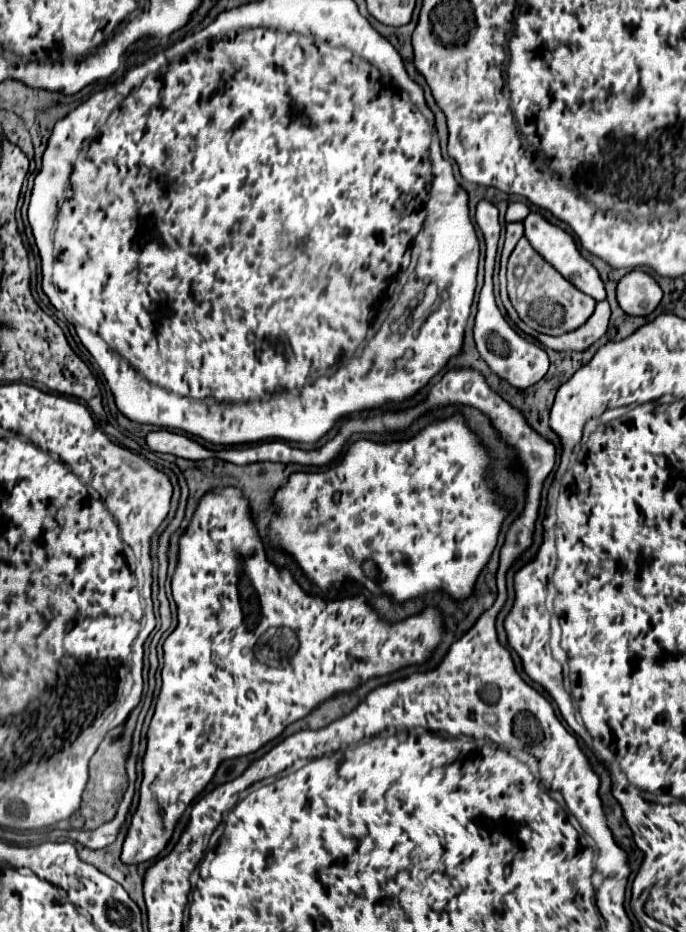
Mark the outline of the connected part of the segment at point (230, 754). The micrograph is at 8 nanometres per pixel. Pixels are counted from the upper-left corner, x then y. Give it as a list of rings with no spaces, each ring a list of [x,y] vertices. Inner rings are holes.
[[[218,488],[216,492],[208,492],[208,496],[204,496],[200,500],[188,530],[180,538],[180,560],[178,560],[178,566],[176,566],[176,572],[174,572],[174,578],[172,578],[172,596],[174,596],[174,602],[178,606],[178,626],[164,642],[164,658],[166,660],[164,660],[164,668],[162,668],[162,688],[160,688],[160,694],[158,694],[158,702],[156,702],[156,710],[154,710],[148,734],[146,734],[148,736],[148,748],[146,748],[146,754],[144,754],[144,760],[142,760],[144,780],[142,780],[142,786],[140,786],[140,804],[138,804],[138,810],[132,814],[132,822],[130,822],[130,828],[128,828],[124,846],[122,846],[122,856],[120,856],[122,862],[126,862],[126,864],[140,864],[140,862],[152,860],[166,848],[168,840],[172,838],[172,832],[174,832],[174,826],[176,826],[178,818],[182,816],[186,806],[204,790],[204,786],[210,782],[210,778],[214,776],[214,772],[216,772],[216,768],[220,766],[222,760],[236,758],[236,756],[246,756],[250,752],[256,752],[260,746],[264,746],[272,738],[280,736],[288,724],[304,718],[322,700],[326,700],[326,698],[330,698],[330,696],[334,696],[334,694],[338,694],[342,690],[352,690],[352,688],[360,686],[362,682],[366,682],[368,678],[390,674],[390,672],[394,672],[394,670],[398,670],[402,666],[424,662],[432,654],[432,650],[438,646],[438,642],[442,640],[442,634],[444,634],[442,616],[434,608],[428,608],[418,616],[406,618],[404,622],[386,624],[386,622],[378,620],[376,612],[372,612],[364,604],[364,600],[360,596],[342,598],[342,600],[332,602],[332,600],[322,600],[322,598],[310,598],[308,594],[304,594],[300,590],[300,586],[292,580],[290,570],[278,570],[276,566],[272,566],[268,562],[262,540],[260,540],[258,532],[254,530],[250,510],[248,510],[248,502],[242,498],[238,488]],[[294,638],[298,642],[298,646],[296,646],[298,650],[296,648],[292,650]],[[156,796],[168,796],[168,816],[160,810],[160,804],[158,804]]]

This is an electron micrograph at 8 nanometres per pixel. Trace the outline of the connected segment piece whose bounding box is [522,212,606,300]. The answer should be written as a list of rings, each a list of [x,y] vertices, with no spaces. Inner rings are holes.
[[[530,212],[530,214],[524,218],[522,224],[524,224],[524,236],[526,236],[528,242],[534,246],[534,250],[536,250],[538,254],[542,254],[566,280],[570,280],[578,290],[586,292],[586,294],[592,296],[594,300],[604,300],[604,298],[606,298],[606,290],[604,290],[604,284],[602,284],[602,280],[600,280],[600,276],[598,276],[598,270],[596,270],[586,258],[582,258],[580,250],[576,248],[574,238],[572,238],[568,232],[564,232],[560,226],[550,224],[550,222],[548,222],[542,214],[538,214],[538,212]]]

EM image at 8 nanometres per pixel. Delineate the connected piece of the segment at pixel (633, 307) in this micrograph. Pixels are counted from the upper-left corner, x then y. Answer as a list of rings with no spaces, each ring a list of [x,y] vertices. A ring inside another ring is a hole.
[[[632,270],[618,282],[616,298],[626,314],[648,316],[660,304],[662,290],[648,272]]]

